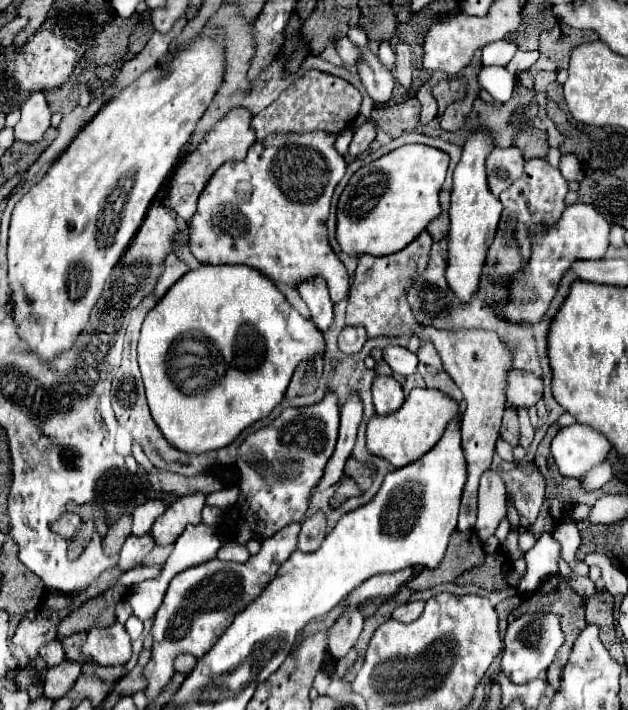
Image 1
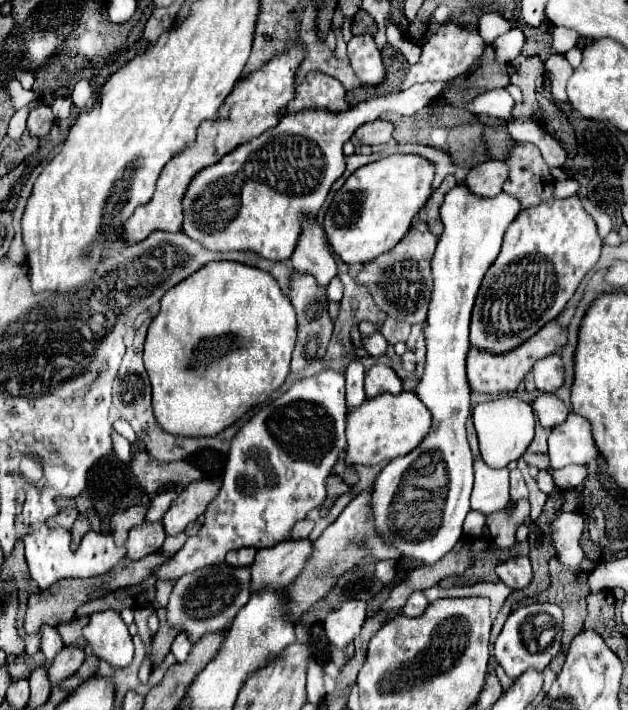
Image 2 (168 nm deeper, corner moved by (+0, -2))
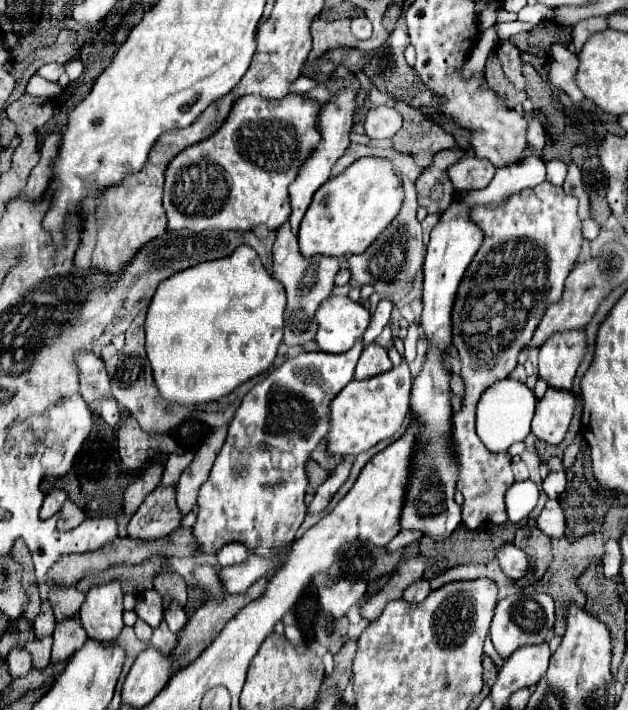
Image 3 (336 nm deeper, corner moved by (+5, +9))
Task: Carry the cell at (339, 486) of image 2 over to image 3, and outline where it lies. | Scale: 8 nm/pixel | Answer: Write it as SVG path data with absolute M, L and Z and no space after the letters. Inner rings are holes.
M311 460L311 462L307 464L307 472L309 472L309 486L311 486L313 490L317 490L317 488L329 478L329 472L323 470L315 460Z

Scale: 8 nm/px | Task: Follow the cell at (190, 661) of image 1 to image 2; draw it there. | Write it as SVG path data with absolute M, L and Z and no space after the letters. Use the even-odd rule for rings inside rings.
M176 635L174 643L172 643L172 653L178 663L182 663L182 659L186 659L186 655L190 653L190 647L192 647L192 643L190 643L190 639L186 639L186 635Z

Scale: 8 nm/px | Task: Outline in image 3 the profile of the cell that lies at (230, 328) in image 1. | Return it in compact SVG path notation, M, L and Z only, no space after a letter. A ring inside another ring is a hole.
M237 248L231 256L209 260L163 280L147 310L145 350L159 396L169 404L203 404L229 396L243 382L265 374L277 356L285 328L285 288L261 264L253 248Z

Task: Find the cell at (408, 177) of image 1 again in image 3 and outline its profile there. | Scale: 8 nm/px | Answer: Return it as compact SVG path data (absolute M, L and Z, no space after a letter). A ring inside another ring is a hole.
M359 158L339 176L329 178L313 196L299 228L303 256L351 256L365 252L393 222L403 204L403 184L389 158Z

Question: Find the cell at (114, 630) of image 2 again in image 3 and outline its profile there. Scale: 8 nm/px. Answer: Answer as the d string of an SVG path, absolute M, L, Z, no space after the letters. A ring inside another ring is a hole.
M105 584L91 588L79 612L81 624L91 640L113 642L123 630L123 592L121 584Z

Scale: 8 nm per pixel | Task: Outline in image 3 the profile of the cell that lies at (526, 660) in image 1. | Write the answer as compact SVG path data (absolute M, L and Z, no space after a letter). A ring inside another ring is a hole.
M513 594L499 600L495 608L495 616L491 622L491 640L499 656L505 660L521 646L543 644L553 624L555 624L555 602L549 594Z

